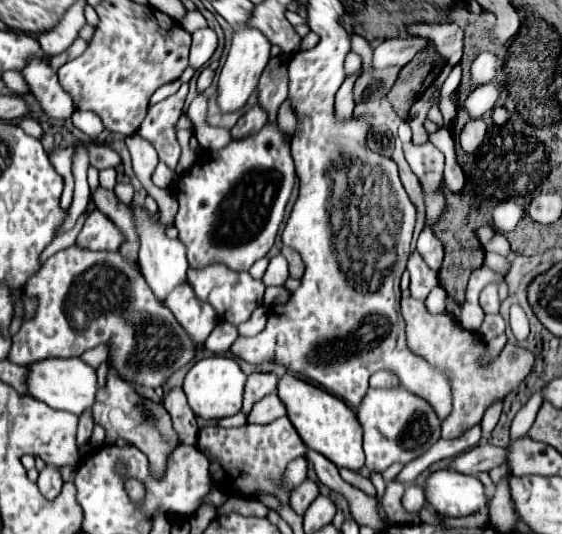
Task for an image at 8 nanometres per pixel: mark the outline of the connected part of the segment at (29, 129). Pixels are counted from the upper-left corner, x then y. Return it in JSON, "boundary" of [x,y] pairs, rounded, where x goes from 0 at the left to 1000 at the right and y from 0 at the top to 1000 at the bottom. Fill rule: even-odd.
{"boundary":[[[41,225],[41,228],[34,228],[34,236],[37,236],[52,255],[73,262],[73,255],[77,255],[77,240],[73,240],[73,232],[69,232],[66,225]]]}

